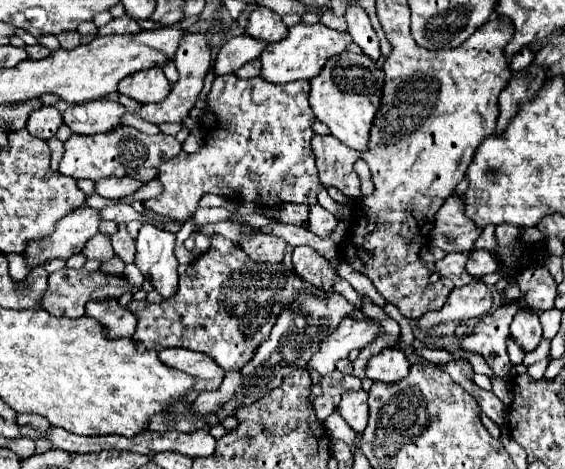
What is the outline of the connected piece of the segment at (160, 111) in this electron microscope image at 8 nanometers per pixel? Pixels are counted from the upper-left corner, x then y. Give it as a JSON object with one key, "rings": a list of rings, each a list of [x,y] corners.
{"rings":[[[184,32],[182,36],[182,42],[174,54],[174,64],[176,64],[176,70],[180,74],[178,82],[172,84],[172,90],[170,94],[162,100],[162,102],[156,102],[156,104],[140,104],[140,108],[136,110],[136,116],[140,116],[142,120],[146,122],[152,122],[152,124],[166,124],[166,122],[182,122],[188,112],[194,108],[200,92],[202,92],[202,84],[204,84],[204,78],[206,78],[206,72],[210,70],[210,64],[212,64],[212,52],[210,52],[210,44],[208,44],[208,36],[202,34],[202,32]]]}

